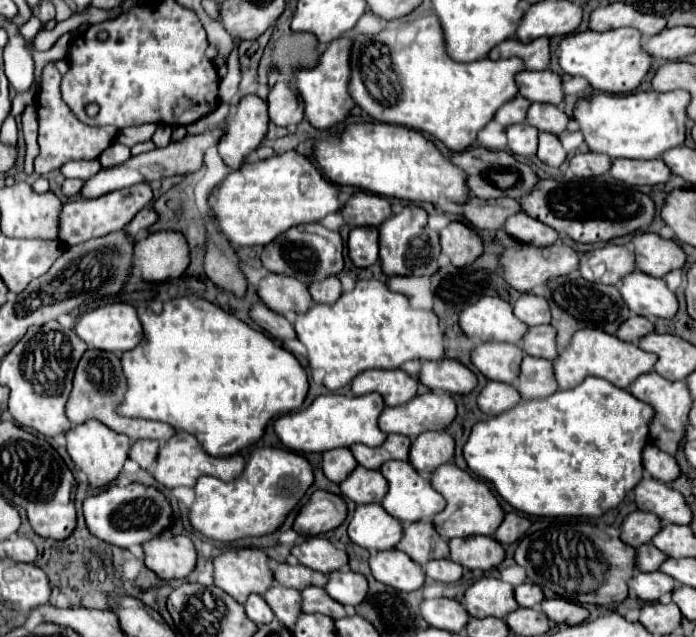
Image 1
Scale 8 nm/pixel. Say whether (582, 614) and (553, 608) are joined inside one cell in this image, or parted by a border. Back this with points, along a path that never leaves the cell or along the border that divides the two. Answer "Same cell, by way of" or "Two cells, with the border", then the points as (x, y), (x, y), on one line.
Same cell, by way of (568, 608)

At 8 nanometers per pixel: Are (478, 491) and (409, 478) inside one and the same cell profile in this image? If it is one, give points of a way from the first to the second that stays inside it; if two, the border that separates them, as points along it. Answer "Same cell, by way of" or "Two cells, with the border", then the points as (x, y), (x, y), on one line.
Two cells, with the border (430, 478), (435, 491), (443, 495), (446, 501), (445, 510), (435, 515), (432, 522)

